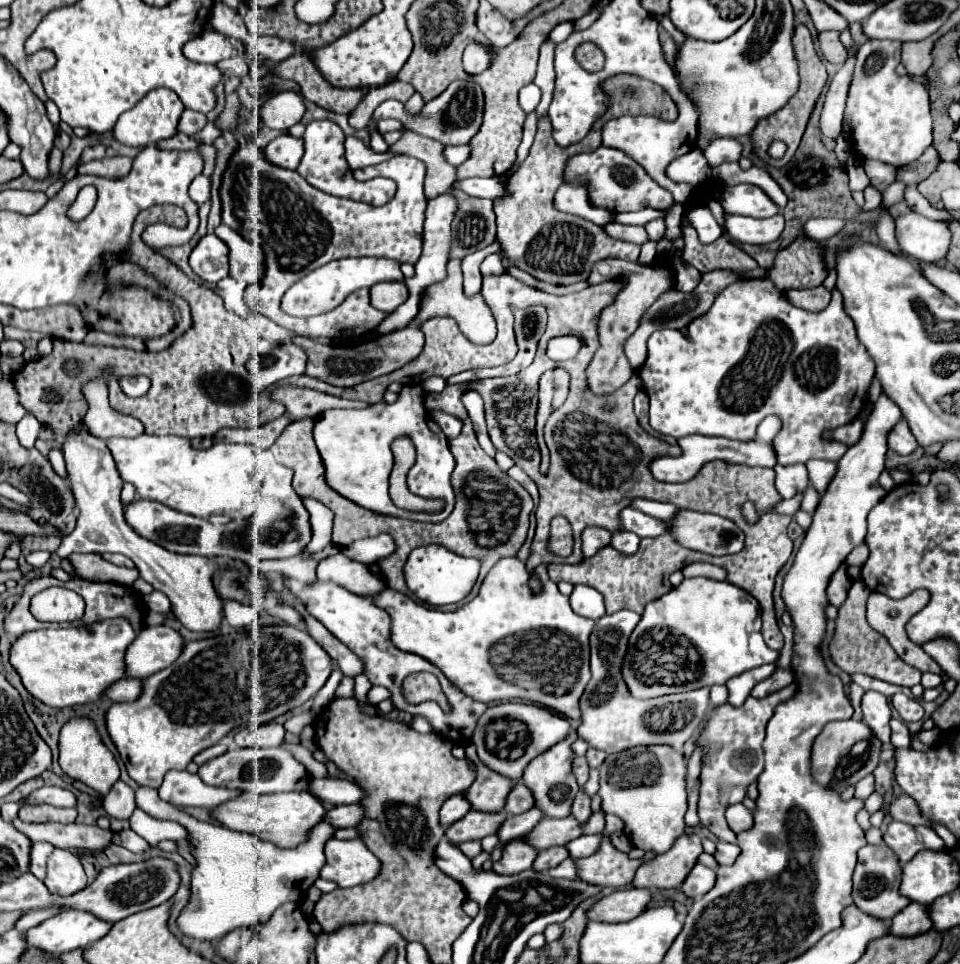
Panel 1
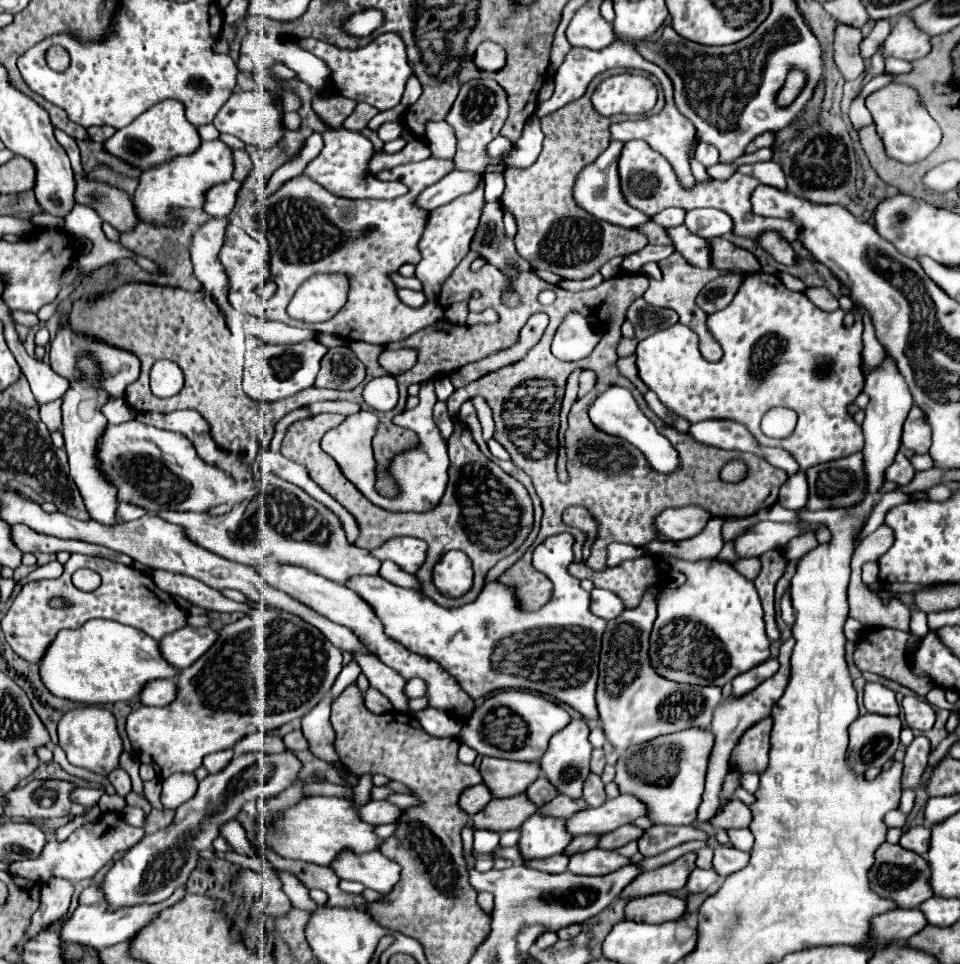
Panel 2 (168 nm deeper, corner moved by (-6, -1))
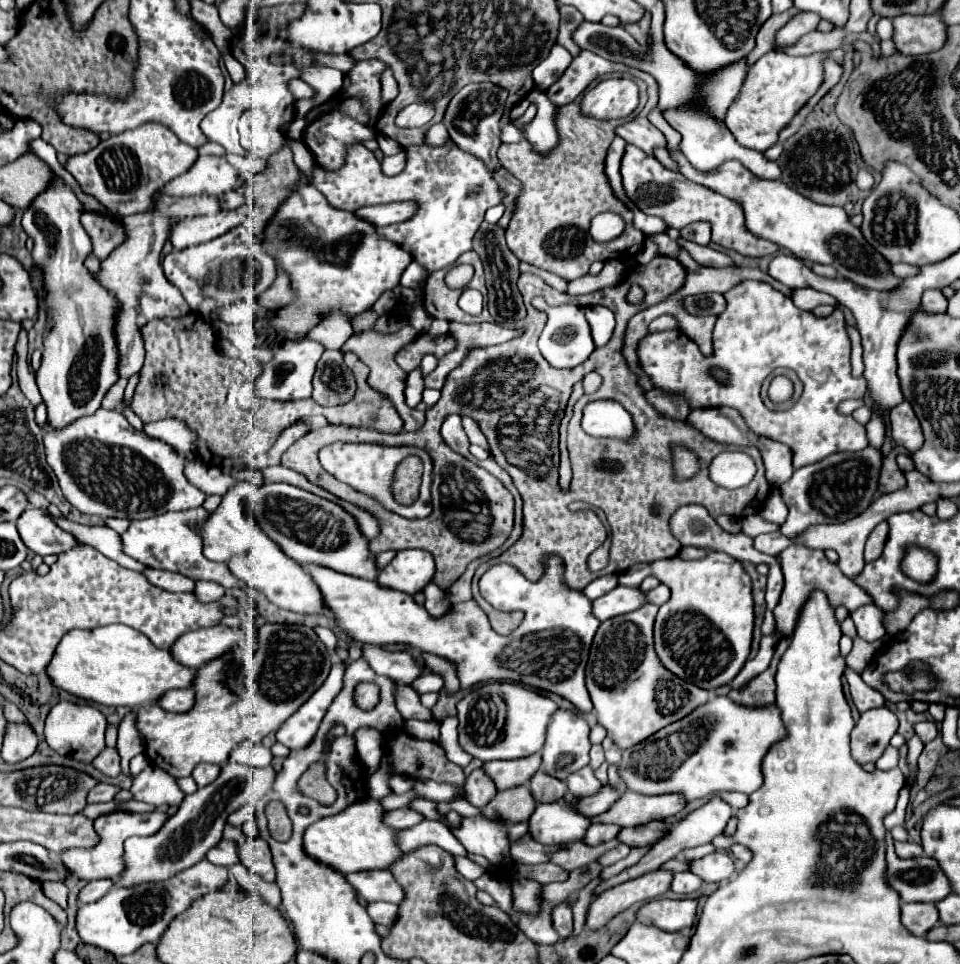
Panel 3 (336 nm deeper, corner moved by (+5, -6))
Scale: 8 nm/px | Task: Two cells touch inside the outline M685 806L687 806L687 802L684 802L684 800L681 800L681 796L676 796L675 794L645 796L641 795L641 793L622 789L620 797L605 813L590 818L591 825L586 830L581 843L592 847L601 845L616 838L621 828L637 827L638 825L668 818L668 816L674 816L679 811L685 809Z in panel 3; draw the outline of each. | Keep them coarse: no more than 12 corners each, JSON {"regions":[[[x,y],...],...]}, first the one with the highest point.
{"regions":[[[622,789],[590,824],[628,828],[674,816],[681,796],[645,796]],[[591,824],[581,839],[598,846],[616,838],[621,827]]]}

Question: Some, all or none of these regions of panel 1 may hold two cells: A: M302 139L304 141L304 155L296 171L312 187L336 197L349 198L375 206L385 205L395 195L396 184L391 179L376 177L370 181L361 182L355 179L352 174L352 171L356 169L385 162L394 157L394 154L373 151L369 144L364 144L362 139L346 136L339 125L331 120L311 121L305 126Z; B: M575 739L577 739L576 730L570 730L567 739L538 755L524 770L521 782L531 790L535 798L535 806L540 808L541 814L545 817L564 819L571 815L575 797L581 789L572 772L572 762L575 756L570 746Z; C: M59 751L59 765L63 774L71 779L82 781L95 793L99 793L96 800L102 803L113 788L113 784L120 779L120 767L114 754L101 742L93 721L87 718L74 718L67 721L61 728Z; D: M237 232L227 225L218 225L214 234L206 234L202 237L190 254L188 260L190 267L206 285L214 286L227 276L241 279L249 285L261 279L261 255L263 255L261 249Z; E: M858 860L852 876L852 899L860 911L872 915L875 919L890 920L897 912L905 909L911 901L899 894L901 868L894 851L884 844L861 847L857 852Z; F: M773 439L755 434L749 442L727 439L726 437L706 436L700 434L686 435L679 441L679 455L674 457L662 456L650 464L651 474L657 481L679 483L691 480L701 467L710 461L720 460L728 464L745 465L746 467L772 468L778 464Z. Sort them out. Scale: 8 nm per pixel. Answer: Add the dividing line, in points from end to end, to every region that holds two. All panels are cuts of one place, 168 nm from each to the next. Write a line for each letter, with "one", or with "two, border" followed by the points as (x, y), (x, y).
A: two, border (346, 136), (343, 141), (343, 148), (346, 163), (352, 170)
B: one
C: one
D: two, border (214, 233), (226, 244), (228, 249), (228, 275)
E: one
F: one

